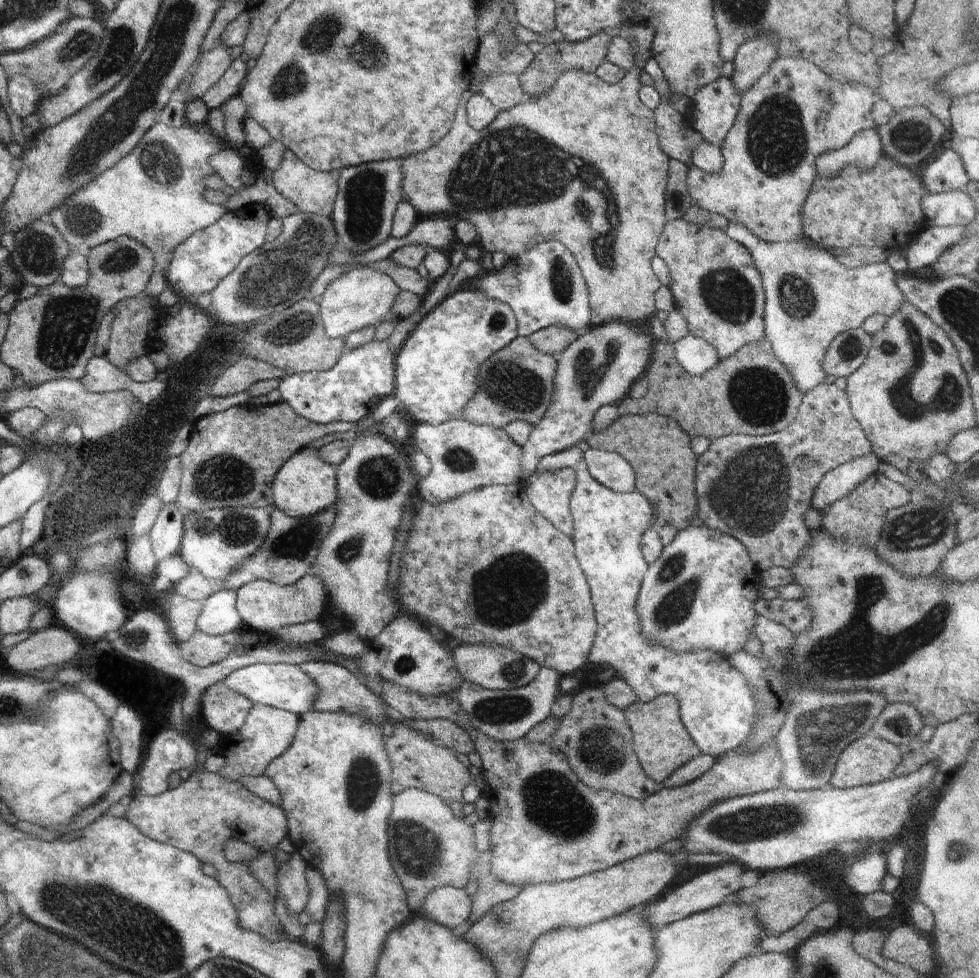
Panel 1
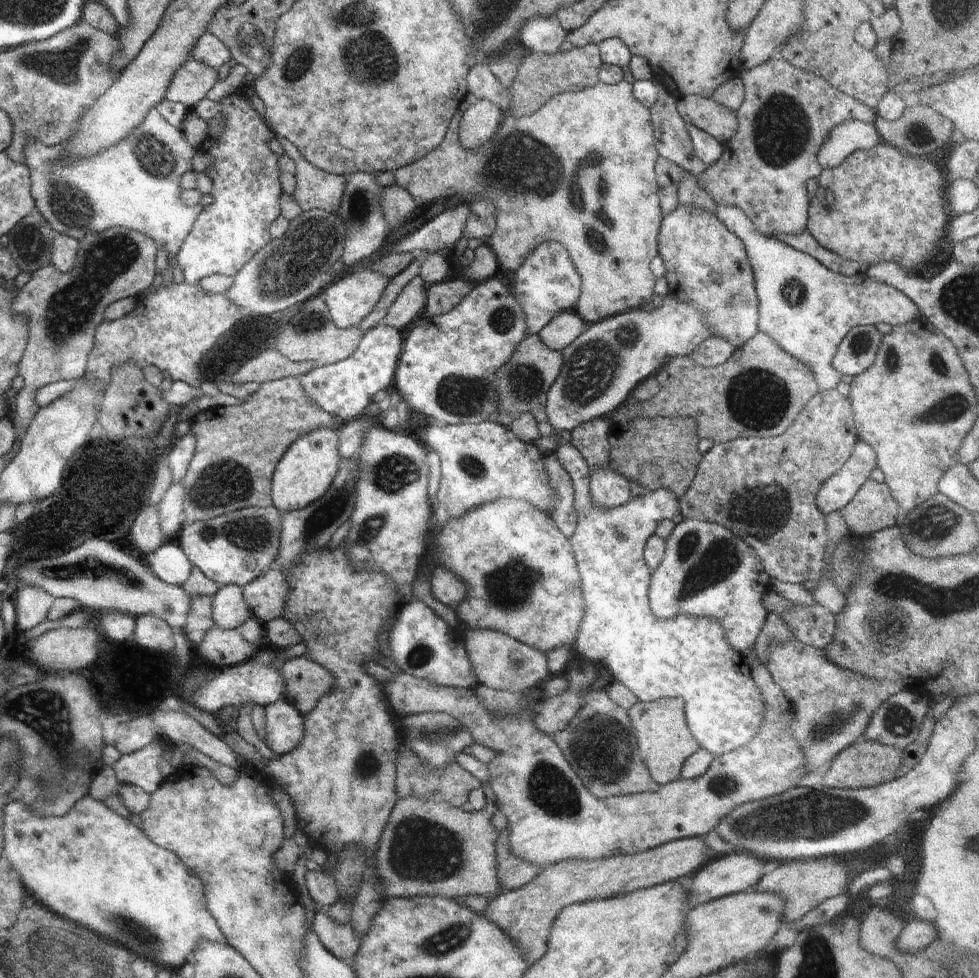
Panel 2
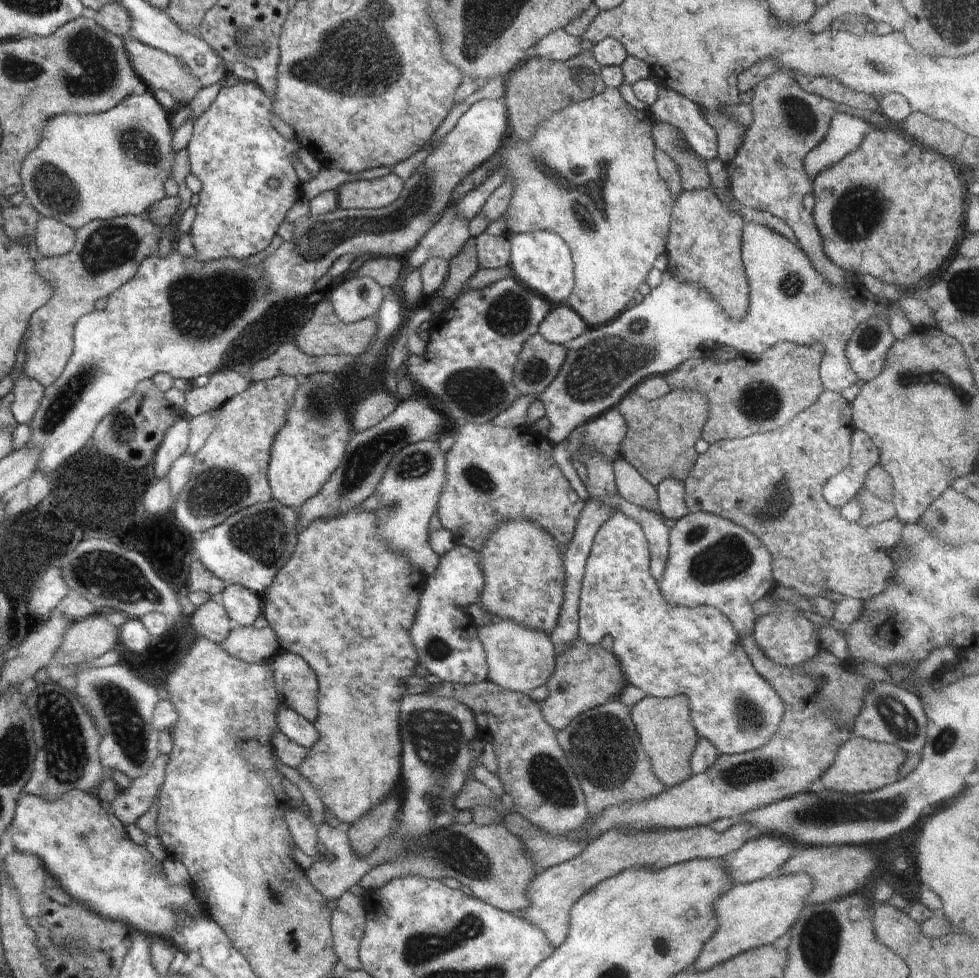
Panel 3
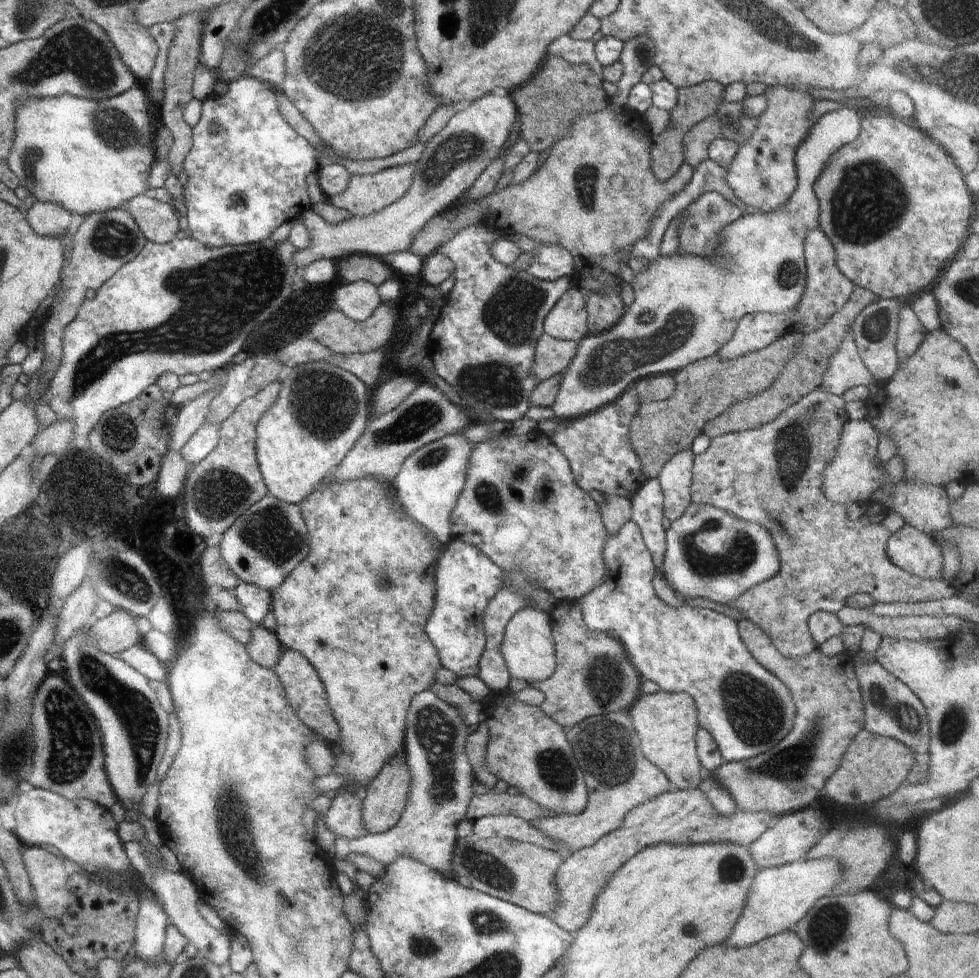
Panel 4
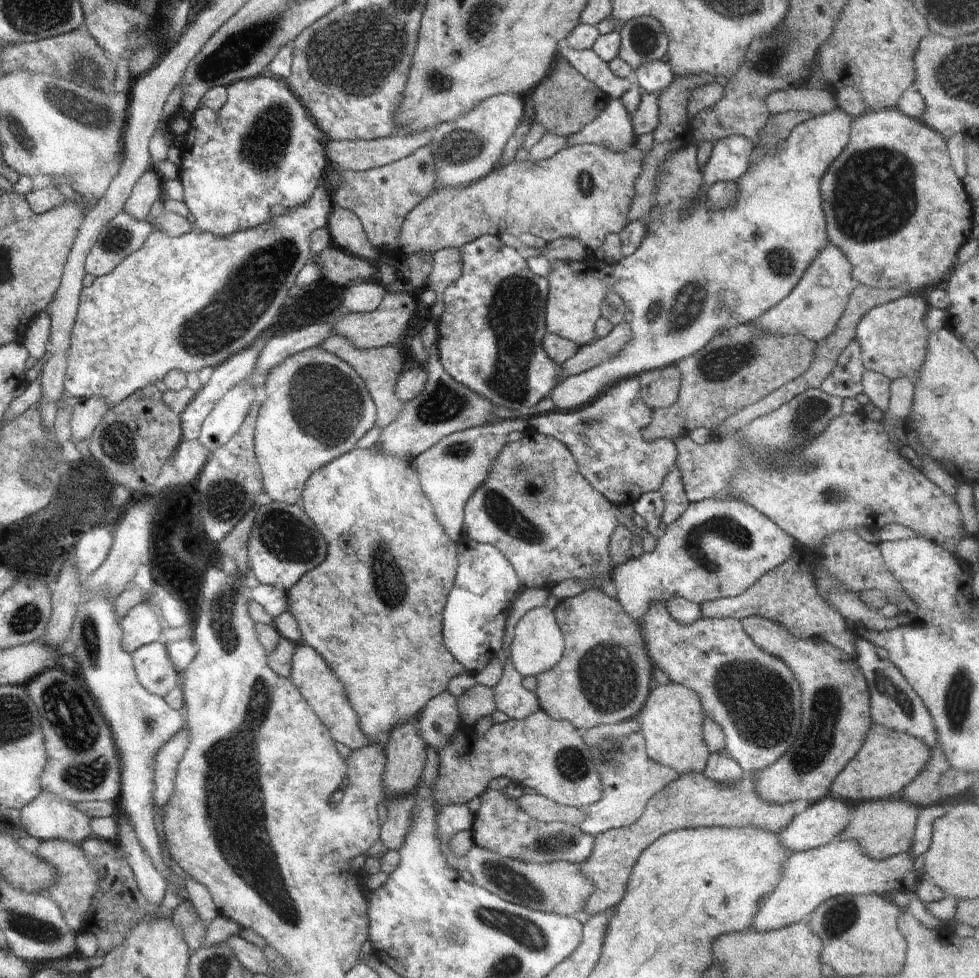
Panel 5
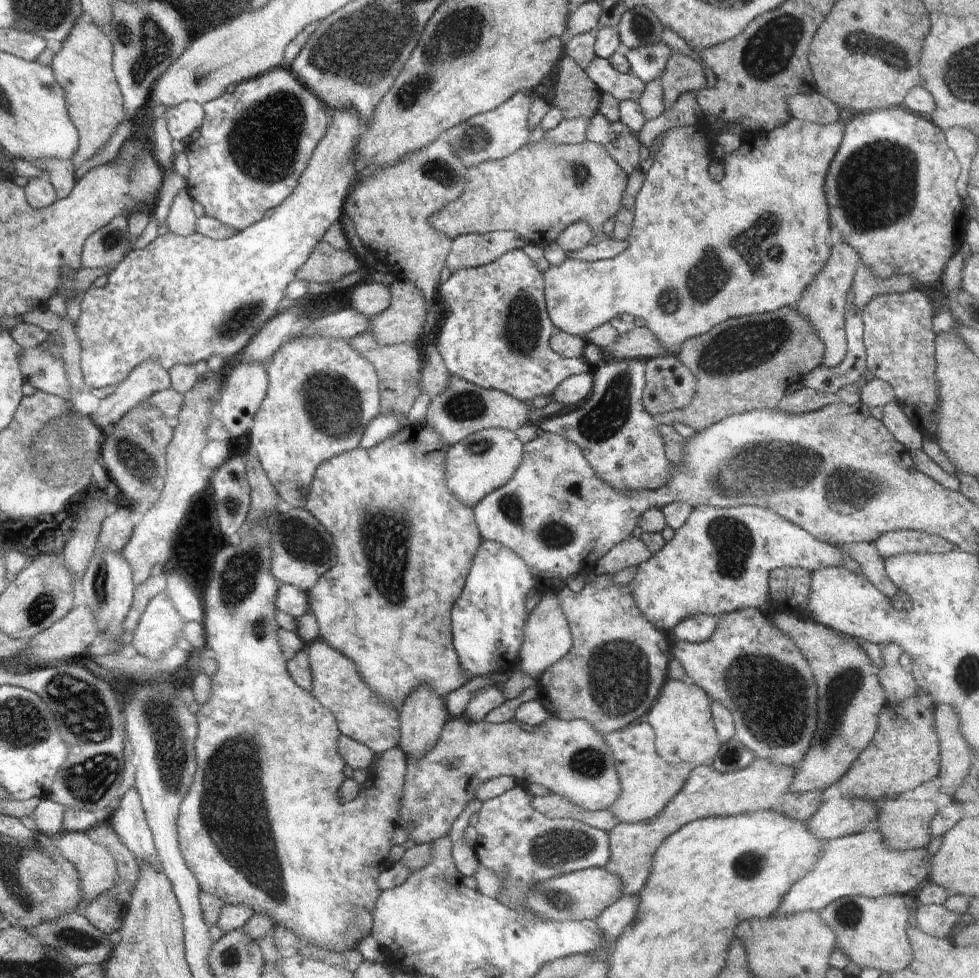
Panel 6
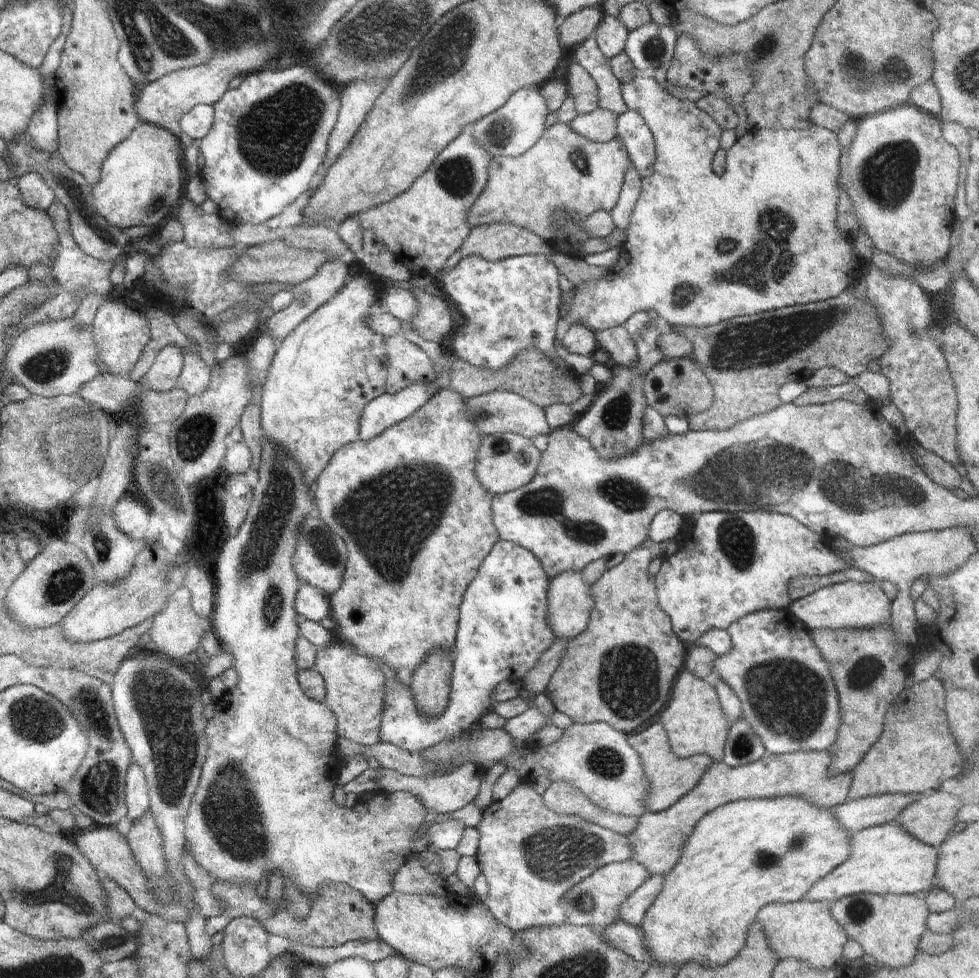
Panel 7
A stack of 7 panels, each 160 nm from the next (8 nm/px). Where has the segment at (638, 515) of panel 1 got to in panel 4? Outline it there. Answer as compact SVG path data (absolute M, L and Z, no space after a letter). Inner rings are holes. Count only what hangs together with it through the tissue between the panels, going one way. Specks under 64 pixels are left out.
M691 450L677 452L656 477L662 489L663 516L670 521L680 518L690 506L693 456ZM632 520L621 526L614 536L608 535L603 557L607 578L579 600L588 628L612 632L625 646L636 670L644 678L656 682L662 691L688 693L695 700L699 726L714 737L726 763L757 757L782 742L791 731L796 714L791 692L751 655L739 635L737 621L711 609L686 605L675 609L662 602L653 587L655 562L643 541L639 526Z

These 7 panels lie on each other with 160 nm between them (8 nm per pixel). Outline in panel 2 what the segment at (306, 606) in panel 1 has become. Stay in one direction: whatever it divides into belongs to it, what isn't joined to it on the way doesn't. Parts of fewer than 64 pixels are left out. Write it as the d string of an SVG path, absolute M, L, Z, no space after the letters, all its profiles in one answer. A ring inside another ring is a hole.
M268 568L257 579L241 588L248 608L263 626L283 618L285 596L289 586L278 568Z

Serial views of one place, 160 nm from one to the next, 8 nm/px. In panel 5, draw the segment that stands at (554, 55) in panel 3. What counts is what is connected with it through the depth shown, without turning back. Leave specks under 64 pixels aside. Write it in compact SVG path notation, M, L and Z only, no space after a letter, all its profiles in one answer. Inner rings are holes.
M561 40L558 46L558 54L562 55L576 69L576 72L593 82L611 99L618 100L626 91L636 86L625 78L617 77L610 70L609 63L602 60L592 49L572 50L566 40Z

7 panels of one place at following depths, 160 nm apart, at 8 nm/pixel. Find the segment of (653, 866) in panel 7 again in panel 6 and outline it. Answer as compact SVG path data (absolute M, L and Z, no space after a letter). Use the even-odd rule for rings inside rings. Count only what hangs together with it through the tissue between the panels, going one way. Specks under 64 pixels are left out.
M755 759L746 768L725 773L712 765L694 767L680 792L656 816L637 823L620 822L608 833L611 855L605 869L623 880L626 895L638 895L650 878L654 853L668 836L689 822L760 809L776 809L789 818L807 822L823 803L824 790L795 793L791 786L797 770L797 766L776 764L768 759Z

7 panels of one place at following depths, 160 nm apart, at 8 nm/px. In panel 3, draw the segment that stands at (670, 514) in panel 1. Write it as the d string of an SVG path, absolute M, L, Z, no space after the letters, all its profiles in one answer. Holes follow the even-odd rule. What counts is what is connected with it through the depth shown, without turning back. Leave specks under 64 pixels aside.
M674 389L668 394L647 401L630 391L615 408L624 417L627 426L626 434L621 444L621 456L628 461L649 483L654 486L668 477L684 482L693 464L698 458L695 444L701 438L701 430L709 417L709 402L698 391L692 389Z

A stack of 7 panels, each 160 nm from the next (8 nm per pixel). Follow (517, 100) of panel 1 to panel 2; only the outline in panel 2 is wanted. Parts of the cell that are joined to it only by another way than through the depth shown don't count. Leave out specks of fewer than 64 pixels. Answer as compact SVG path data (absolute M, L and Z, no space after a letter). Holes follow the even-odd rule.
M478 62L467 76L467 90L481 99L488 99L492 104L499 106L503 113L510 110L511 92L508 87L503 87L499 80L492 74L486 62Z

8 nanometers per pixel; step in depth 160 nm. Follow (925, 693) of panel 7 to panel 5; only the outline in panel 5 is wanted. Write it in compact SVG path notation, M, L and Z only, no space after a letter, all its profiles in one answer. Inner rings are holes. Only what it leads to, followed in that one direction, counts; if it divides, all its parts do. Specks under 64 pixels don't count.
M873 722L862 748L834 779L829 795L848 802L900 797L903 790L928 764L931 754L932 750L919 738Z

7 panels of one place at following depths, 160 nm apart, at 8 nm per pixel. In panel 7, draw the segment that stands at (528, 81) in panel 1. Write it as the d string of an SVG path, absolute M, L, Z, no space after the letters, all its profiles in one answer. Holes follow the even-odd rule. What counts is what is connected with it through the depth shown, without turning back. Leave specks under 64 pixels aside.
M578 63L570 64L565 78L569 94L575 98L575 109L582 113L591 113L599 107L599 94L594 79Z

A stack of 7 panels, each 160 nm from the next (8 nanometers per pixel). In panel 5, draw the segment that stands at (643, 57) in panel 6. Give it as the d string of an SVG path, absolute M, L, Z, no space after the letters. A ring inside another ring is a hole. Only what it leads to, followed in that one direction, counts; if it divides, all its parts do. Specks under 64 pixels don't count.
M661 59L651 60L634 70L636 86L641 90L658 95L667 86L670 86L674 74L668 62Z

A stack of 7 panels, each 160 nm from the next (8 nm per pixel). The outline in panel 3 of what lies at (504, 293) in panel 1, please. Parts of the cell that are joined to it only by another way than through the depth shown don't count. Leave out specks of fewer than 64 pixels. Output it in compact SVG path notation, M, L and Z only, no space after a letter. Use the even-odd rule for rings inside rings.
M548 231L512 233L507 237L511 242L509 265L515 274L514 278L542 295L550 304L554 306L565 304L575 282L571 252L568 245L564 244L564 240Z

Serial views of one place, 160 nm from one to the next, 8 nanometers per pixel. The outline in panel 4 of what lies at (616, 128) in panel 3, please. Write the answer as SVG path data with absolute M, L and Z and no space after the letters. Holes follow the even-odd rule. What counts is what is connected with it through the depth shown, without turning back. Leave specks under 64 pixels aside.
M764 94L756 96L754 95L747 96L746 99L742 102L742 105L743 105L742 110L744 111L742 111L739 114L739 119L736 119L735 121L729 121L728 119L725 119L720 113L718 113L718 110L716 110L716 113L704 117L701 121L691 122L692 129L688 131L685 134L685 136L683 136L683 151L685 156L685 162L679 168L678 172L674 174L674 176L670 177L667 181L664 181L663 183L660 182L655 177L655 174L651 169L651 154L649 148L650 145L652 144L651 134L654 135L660 134L662 131L665 131L668 127L671 127L674 124L674 120L672 120L671 116L669 115L669 112L666 112L666 110L662 110L661 108L658 108L656 105L653 104L642 115L641 113L635 111L632 108L626 107L622 110L618 110L614 106L612 106L612 104L609 104L605 109L602 109L601 111L595 113L588 113L587 115L581 115L579 119L575 121L575 124L572 127L568 128L571 130L571 134L565 137L564 139L557 141L554 144L554 147L552 147L553 149L551 155L549 155L546 158L546 162L544 162L542 166L538 168L538 170L534 171L534 174L530 178L524 180L523 183L510 183L505 188L492 191L490 194L487 194L485 197L479 198L477 201L474 201L473 203L462 203L464 202L464 200L460 200L460 202L456 202L456 204L450 206L445 211L435 214L431 218L431 220L428 220L428 222L416 233L416 236L413 236L411 242L411 252L425 259L427 256L430 256L432 253L434 253L436 248L442 246L443 244L446 244L453 236L456 236L456 233L460 232L463 228L466 228L469 225L478 225L478 224L486 224L492 230L504 230L506 232L515 232L517 234L530 237L531 239L534 239L538 243L543 243L544 245L546 243L559 244L561 247L564 247L570 253L570 256L572 256L572 258L574 259L574 268L576 272L580 274L580 277L577 279L576 284L587 298L586 304L587 304L588 332L591 335L595 335L607 331L608 329L611 329L616 323L619 322L619 320L622 318L622 315L625 313L627 309L627 307L623 304L622 299L619 295L619 288L620 288L619 287L620 280L618 278L619 264L622 261L628 260L631 246L634 244L634 242L639 241L639 238L646 232L646 229L649 227L651 220L655 217L655 210L664 201L667 201L667 198L673 197L673 194L680 192L687 185L687 182L690 182L690 179L692 178L694 172L693 168L696 165L699 165L699 162L702 162L703 160L709 158L708 147L710 146L710 143L714 139L730 139L736 141L739 145L745 145L750 140L750 137L754 134L754 131L756 130L757 118L768 108L767 98L766 95ZM588 275L594 275L598 280L600 280L600 282L602 282L605 288L605 295L603 297L588 289L584 289L581 286L581 280Z

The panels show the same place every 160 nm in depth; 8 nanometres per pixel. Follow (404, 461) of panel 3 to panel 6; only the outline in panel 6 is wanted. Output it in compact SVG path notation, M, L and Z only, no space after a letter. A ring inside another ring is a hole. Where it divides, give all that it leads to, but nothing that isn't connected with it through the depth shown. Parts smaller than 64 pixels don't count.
M482 429L454 443L447 452L447 485L470 508L486 495L503 487L520 468L524 445L515 432L506 429Z

